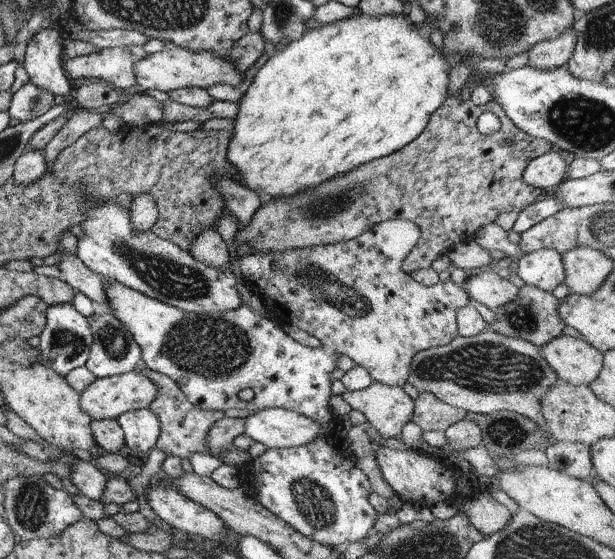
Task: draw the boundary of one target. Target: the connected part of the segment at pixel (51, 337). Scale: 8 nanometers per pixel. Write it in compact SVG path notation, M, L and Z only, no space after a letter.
M72 303L52 305L47 308L47 321L40 334L39 349L42 352L41 363L53 368L65 377L71 370L84 367L88 360L93 343L92 329L89 320L81 315Z

